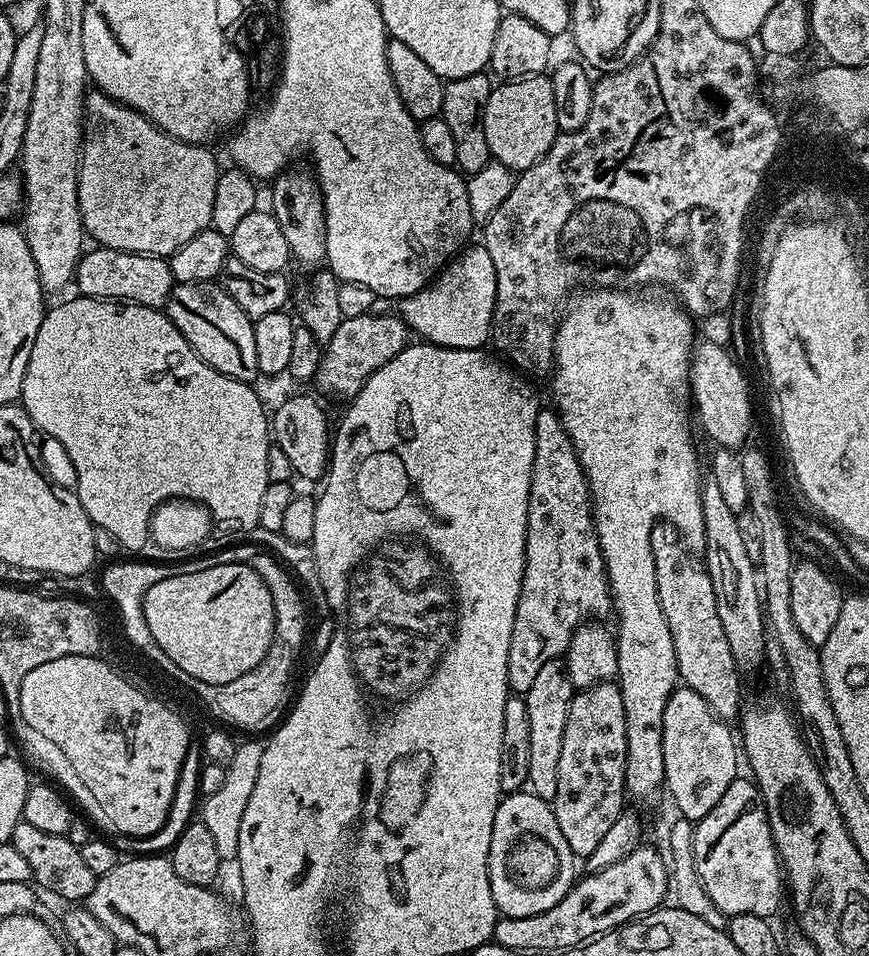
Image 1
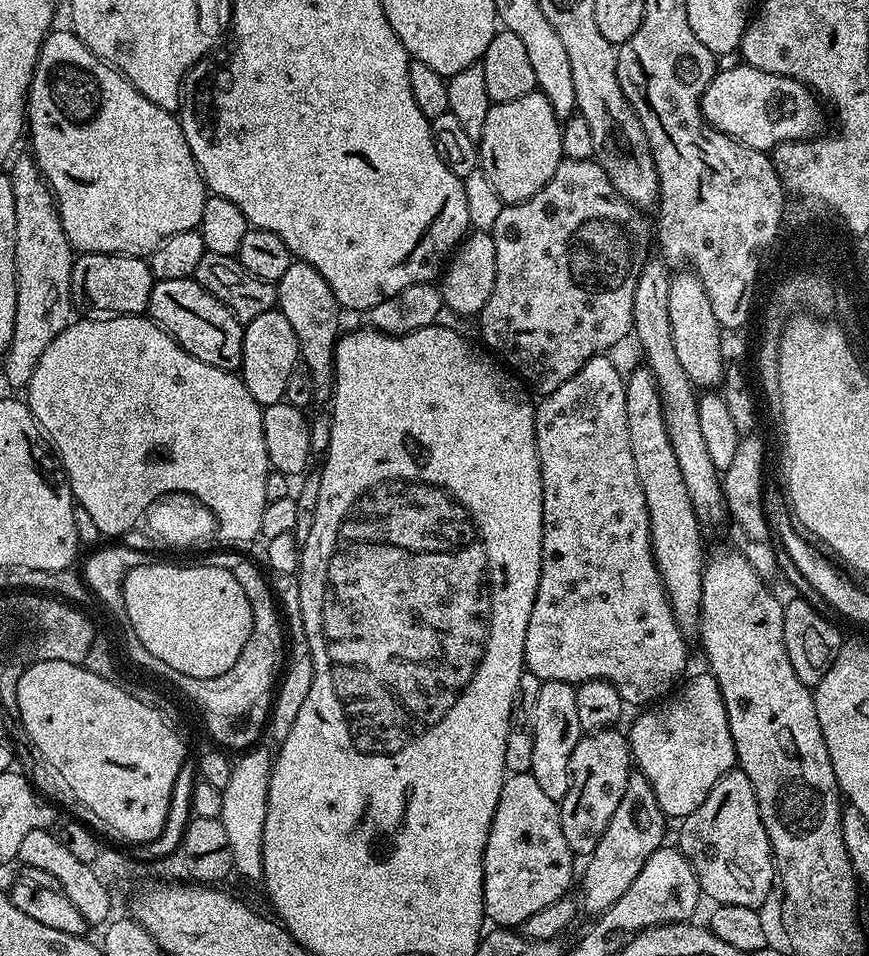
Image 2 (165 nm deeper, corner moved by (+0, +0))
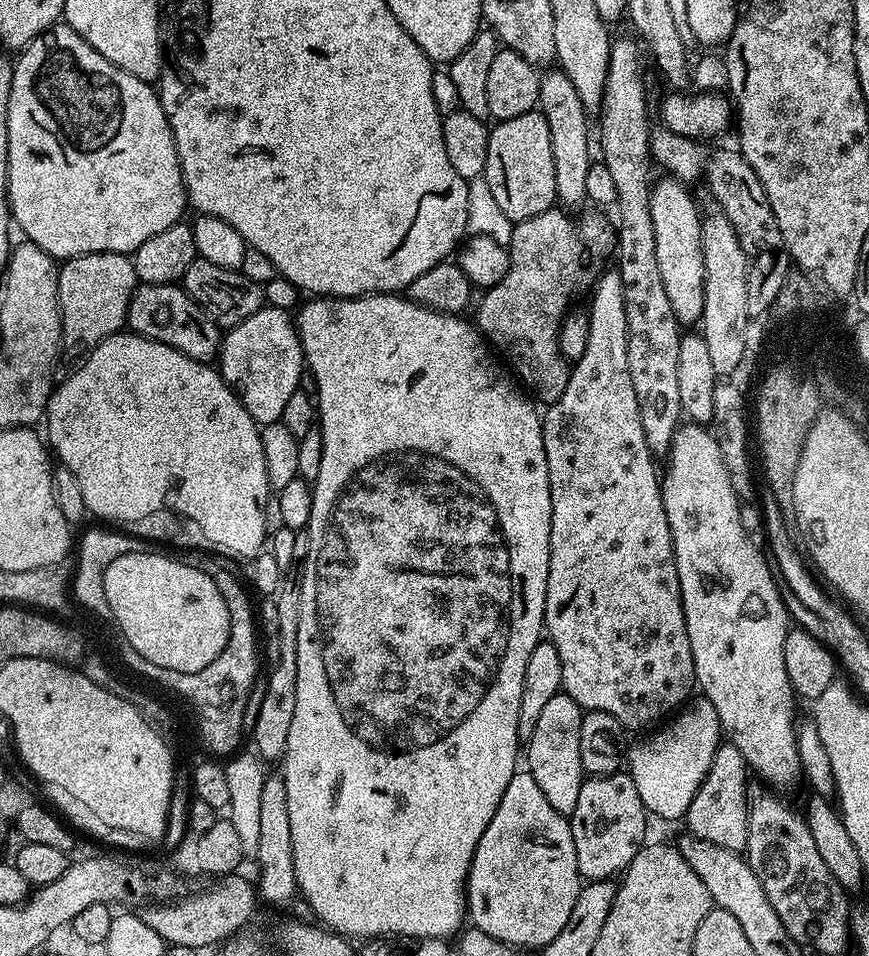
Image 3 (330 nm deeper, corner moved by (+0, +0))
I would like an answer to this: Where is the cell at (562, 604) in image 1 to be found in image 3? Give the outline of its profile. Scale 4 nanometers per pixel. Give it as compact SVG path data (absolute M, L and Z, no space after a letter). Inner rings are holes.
M601 271L590 292L592 305L587 305L586 308L590 338L586 338L586 350L582 350L582 358L578 358L571 365L566 390L562 390L562 398L547 405L542 416L546 466L548 467L550 494L552 495L550 570L546 578L544 632L554 646L554 650L558 652L558 659L562 664L560 687L570 698L574 698L574 702L578 702L580 708L590 712L609 712L614 718L618 718L618 722L628 730L648 727L651 729L653 726L659 725L665 718L671 717L693 695L691 692L692 688L694 692L696 684L696 671L694 670L694 654L690 650L690 634L686 634L686 618L682 610L682 594L678 586L678 566L670 538L670 522L666 522L666 510L660 493L661 477L658 475L658 468L656 472L655 462L652 461L655 460L654 454L648 449L646 434L642 434L642 418L638 410L638 398L634 398L634 382L630 382L630 365L626 363L624 283L619 271L611 271Z

